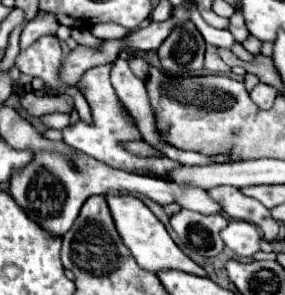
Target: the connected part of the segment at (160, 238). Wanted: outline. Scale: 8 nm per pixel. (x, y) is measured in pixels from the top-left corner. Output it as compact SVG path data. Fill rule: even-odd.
M106 195L116 229L122 237L122 241L126 243L126 247L132 251L136 263L146 269L146 271L164 271L164 269L176 269L176 271L184 271L184 273L192 273L192 275L200 275L206 277L208 273L196 265L188 255L184 255L180 251L180 247L172 241L172 237L168 235L166 227L152 215L152 211L148 211L148 207L144 207L144 203L134 197L134 195Z

